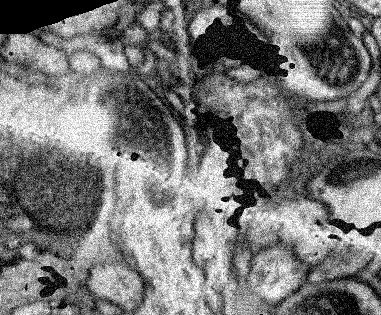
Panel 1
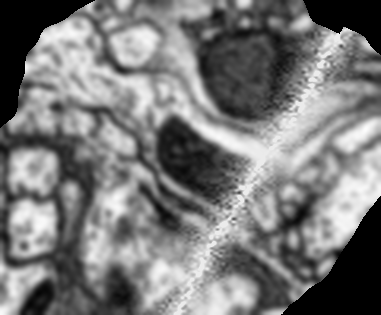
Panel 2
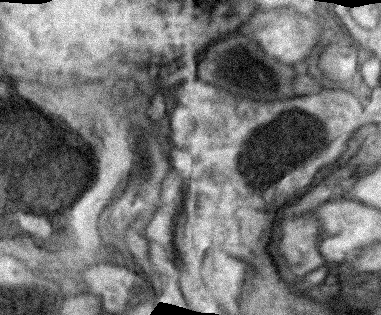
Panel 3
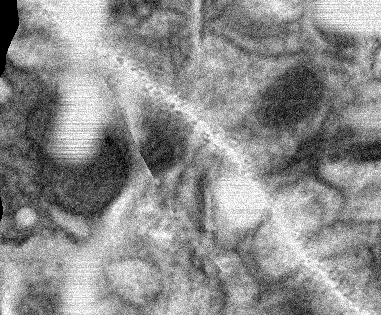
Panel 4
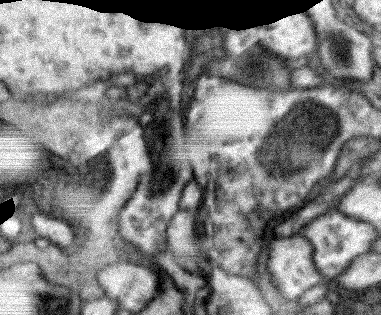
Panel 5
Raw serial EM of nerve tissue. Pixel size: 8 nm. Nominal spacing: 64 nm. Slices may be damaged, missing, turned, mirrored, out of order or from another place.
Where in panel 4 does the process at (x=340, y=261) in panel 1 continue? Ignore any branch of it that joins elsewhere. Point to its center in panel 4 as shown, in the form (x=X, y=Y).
(x=337, y=239)

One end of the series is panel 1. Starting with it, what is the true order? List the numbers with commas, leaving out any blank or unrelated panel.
1, 2, 4, 5, 3

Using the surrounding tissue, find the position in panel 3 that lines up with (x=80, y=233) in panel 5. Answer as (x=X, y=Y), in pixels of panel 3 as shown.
(x=60, y=231)

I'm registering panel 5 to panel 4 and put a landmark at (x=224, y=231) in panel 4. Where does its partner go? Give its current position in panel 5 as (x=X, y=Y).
(x=226, y=257)

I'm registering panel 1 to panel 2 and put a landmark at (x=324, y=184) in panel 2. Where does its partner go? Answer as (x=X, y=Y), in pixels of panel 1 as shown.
(x=85, y=43)

